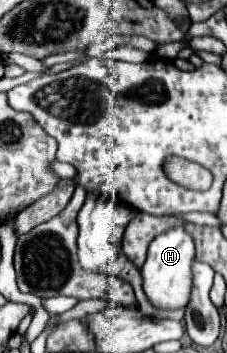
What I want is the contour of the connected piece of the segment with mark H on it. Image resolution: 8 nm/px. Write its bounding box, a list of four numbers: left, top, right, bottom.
[142,228,194,310]

